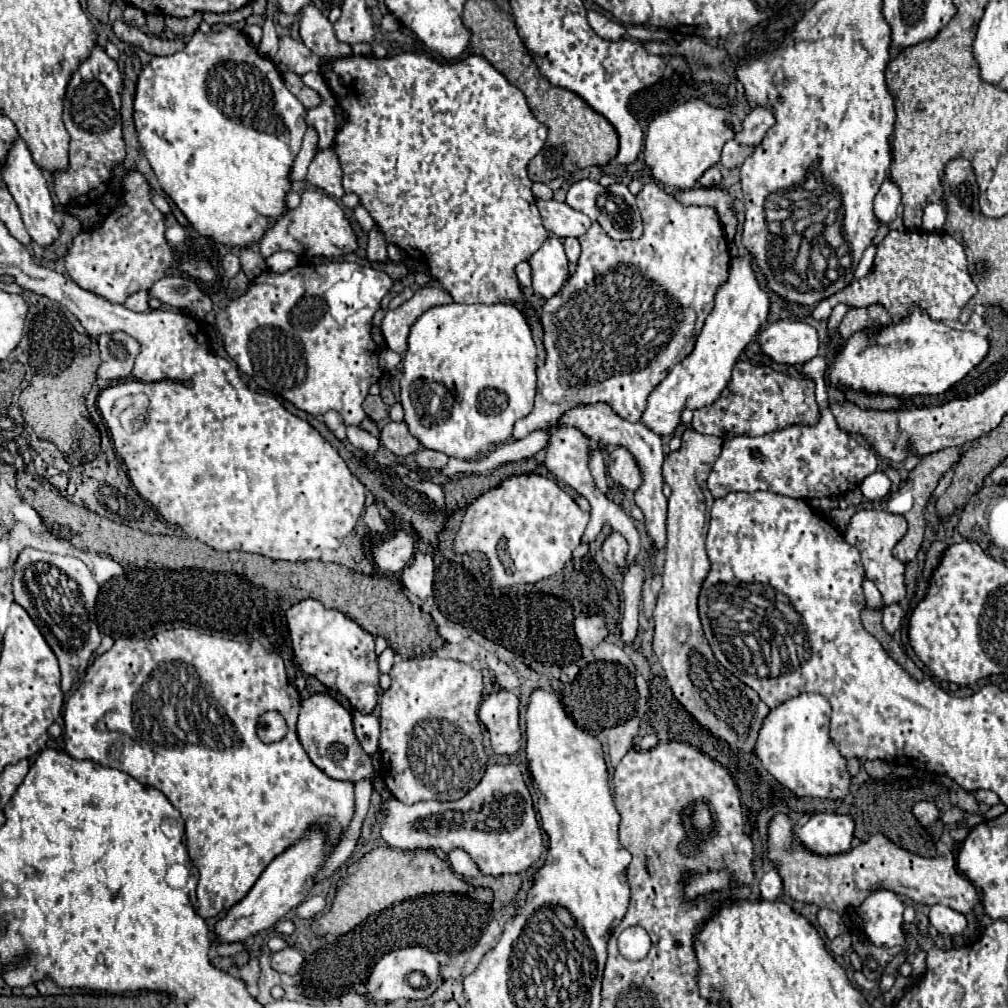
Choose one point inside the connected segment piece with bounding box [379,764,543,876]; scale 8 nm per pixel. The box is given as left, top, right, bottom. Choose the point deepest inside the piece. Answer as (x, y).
(495, 823)

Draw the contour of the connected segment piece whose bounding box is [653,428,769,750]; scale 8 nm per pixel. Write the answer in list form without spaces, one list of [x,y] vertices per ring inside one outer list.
[[[685,430],[683,434],[683,444],[677,452],[669,452],[665,456],[665,464],[663,464],[663,478],[665,482],[671,486],[673,494],[669,496],[669,514],[667,514],[667,546],[665,546],[665,566],[663,566],[663,588],[659,592],[657,598],[657,608],[655,608],[655,638],[653,638],[653,652],[657,654],[667,682],[675,694],[675,698],[683,704],[683,708],[697,720],[701,722],[705,728],[709,728],[717,738],[725,740],[729,746],[739,748],[739,750],[753,750],[755,746],[755,738],[757,732],[761,728],[761,720],[769,714],[767,704],[763,704],[757,696],[757,692],[753,692],[747,684],[743,684],[741,680],[737,680],[733,674],[729,674],[713,656],[703,630],[701,630],[701,622],[699,622],[699,614],[697,614],[697,596],[701,590],[701,584],[709,572],[709,558],[705,552],[705,538],[707,538],[707,530],[705,530],[705,516],[711,508],[711,494],[705,486],[705,480],[715,464],[715,448],[717,448],[717,456],[721,454],[721,446],[723,440],[715,438],[715,436],[705,436],[693,430]]]

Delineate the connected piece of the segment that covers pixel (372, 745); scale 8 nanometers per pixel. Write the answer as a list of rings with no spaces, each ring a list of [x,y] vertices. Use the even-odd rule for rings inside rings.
[[[357,710],[351,712],[353,716],[353,726],[355,726],[355,736],[361,744],[361,748],[373,756],[379,754],[379,718],[377,714],[361,714]]]

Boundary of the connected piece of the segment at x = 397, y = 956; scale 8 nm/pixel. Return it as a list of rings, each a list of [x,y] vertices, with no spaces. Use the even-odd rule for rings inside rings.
[[[409,946],[409,948],[401,948],[401,950],[389,952],[389,956],[383,956],[377,962],[377,968],[373,968],[373,976],[369,976],[369,980],[367,980],[369,996],[375,1002],[395,1002],[395,1000],[401,1000],[401,998],[407,998],[407,1000],[427,1000],[429,996],[433,996],[437,992],[437,988],[441,984],[443,984],[443,978],[441,978],[439,960],[437,960],[437,956],[431,950],[427,950],[423,946]],[[413,972],[423,974],[427,984],[425,986],[411,986],[409,976]]]

